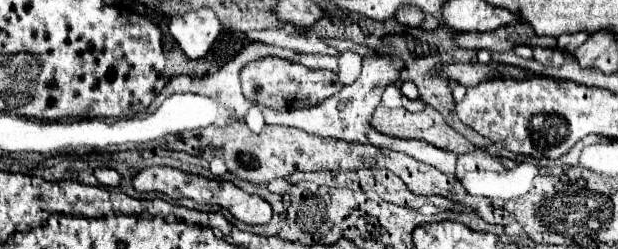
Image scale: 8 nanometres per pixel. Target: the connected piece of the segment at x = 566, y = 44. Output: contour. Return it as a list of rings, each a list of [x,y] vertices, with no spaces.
[[[579,32],[579,34],[569,34],[569,36],[559,36],[557,38],[557,48],[565,54],[573,54],[577,50],[579,44],[583,44],[589,38],[587,32]]]

